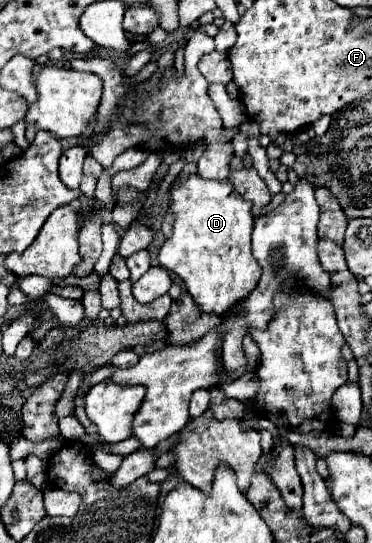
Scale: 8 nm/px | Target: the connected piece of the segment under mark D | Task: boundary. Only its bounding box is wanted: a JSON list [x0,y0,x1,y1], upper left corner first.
[158,173,262,315]

